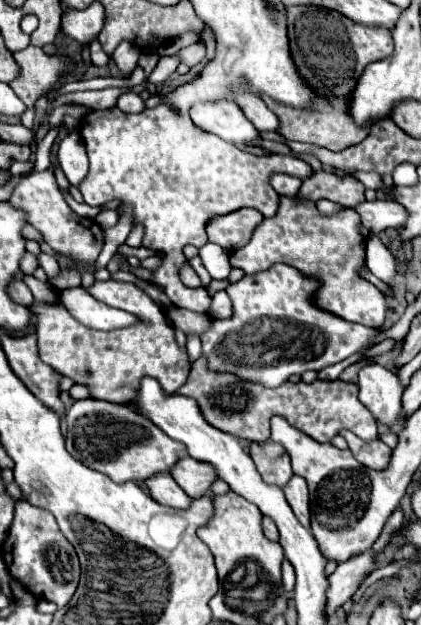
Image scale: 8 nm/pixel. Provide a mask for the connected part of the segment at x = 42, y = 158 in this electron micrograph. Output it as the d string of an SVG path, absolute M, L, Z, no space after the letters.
M58 127L52 128L45 138L37 144L37 151L35 156L35 166L32 171L34 172L41 172L47 170L50 164L50 149L55 141L55 138L58 135Z

